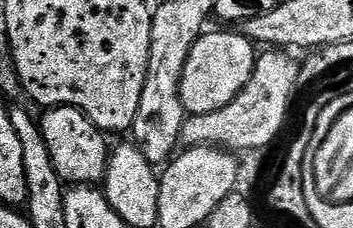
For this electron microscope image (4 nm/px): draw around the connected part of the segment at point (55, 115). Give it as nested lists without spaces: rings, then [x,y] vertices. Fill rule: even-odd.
[[[53,106],[43,111],[38,121],[40,131],[46,140],[46,148],[50,148],[50,160],[54,164],[54,172],[58,172],[61,182],[72,186],[96,186],[103,183],[107,172],[110,143],[108,144],[105,131],[99,130],[91,120],[78,108],[73,106]]]

